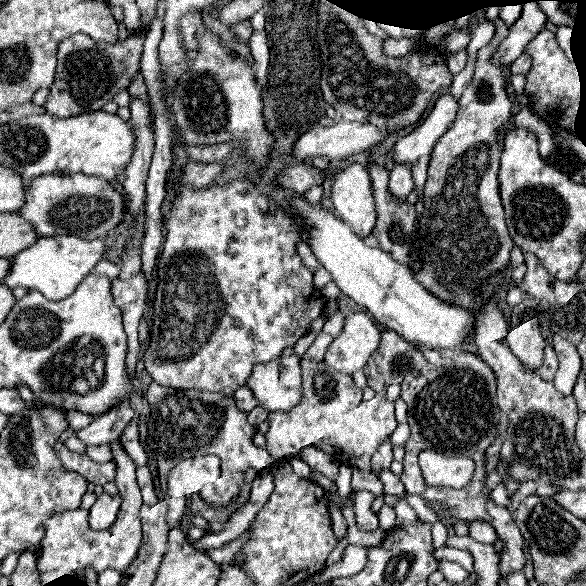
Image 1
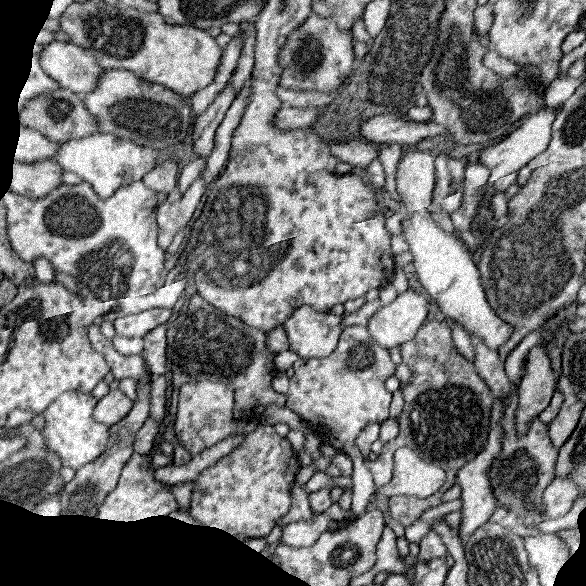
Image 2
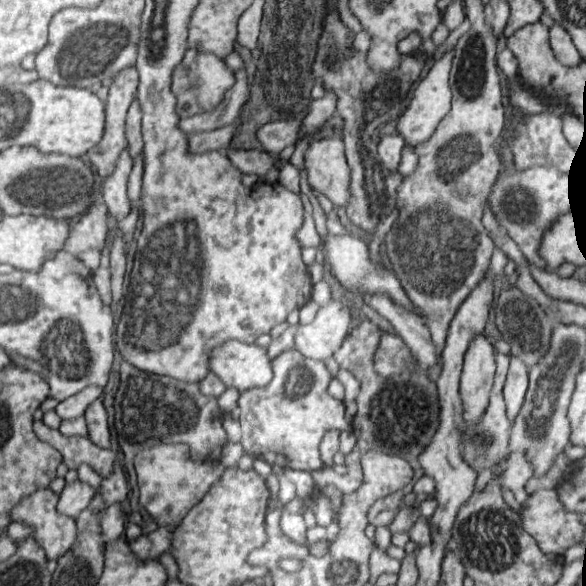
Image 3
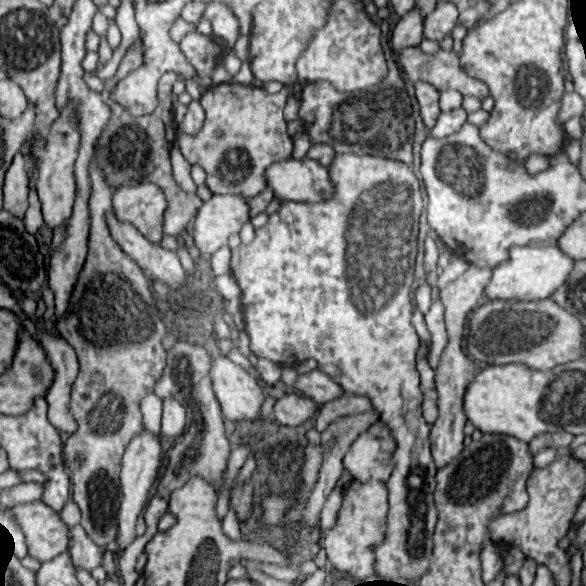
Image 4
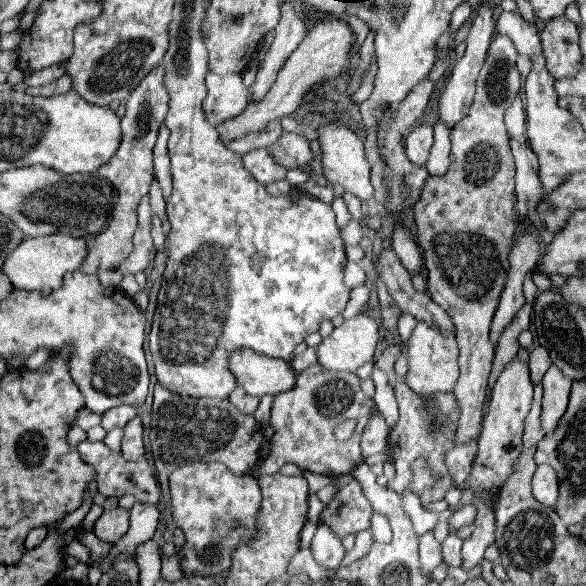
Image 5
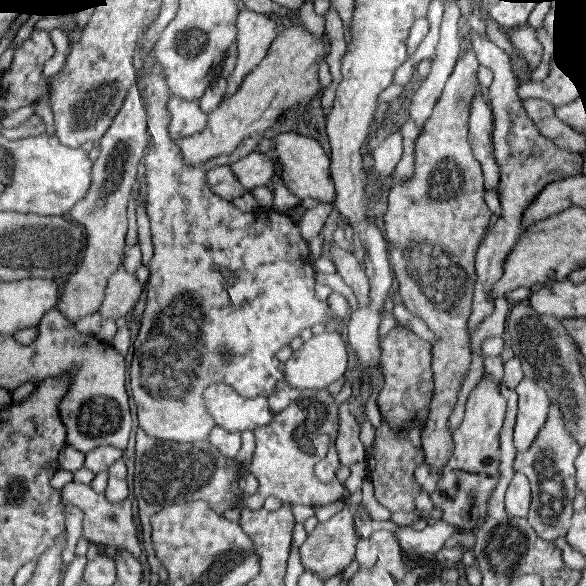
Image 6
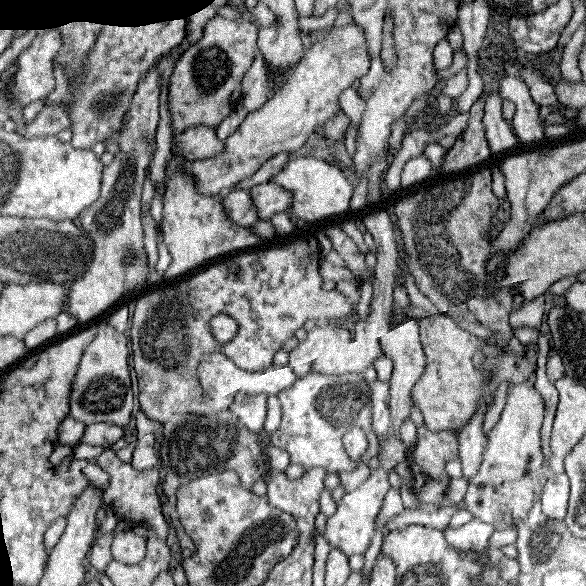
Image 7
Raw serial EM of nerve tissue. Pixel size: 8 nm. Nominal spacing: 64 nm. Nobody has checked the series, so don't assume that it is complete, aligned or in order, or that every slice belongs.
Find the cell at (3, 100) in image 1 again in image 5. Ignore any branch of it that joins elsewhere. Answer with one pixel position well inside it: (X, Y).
(50, 42)

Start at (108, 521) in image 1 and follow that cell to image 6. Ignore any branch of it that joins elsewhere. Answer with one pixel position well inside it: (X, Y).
(100, 573)

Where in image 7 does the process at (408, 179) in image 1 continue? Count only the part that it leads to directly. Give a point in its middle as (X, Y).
(415, 173)

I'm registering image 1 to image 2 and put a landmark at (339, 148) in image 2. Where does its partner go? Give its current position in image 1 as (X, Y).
(266, 182)

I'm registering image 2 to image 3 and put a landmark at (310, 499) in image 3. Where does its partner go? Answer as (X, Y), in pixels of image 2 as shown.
(335, 478)

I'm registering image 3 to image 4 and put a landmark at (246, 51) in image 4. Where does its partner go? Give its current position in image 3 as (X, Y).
(269, 500)

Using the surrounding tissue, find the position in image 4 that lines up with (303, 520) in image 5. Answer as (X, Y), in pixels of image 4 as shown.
(253, 38)

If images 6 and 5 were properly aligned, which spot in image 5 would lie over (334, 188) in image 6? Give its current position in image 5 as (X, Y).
(366, 174)

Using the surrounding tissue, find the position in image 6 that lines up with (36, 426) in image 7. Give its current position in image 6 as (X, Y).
(35, 452)

